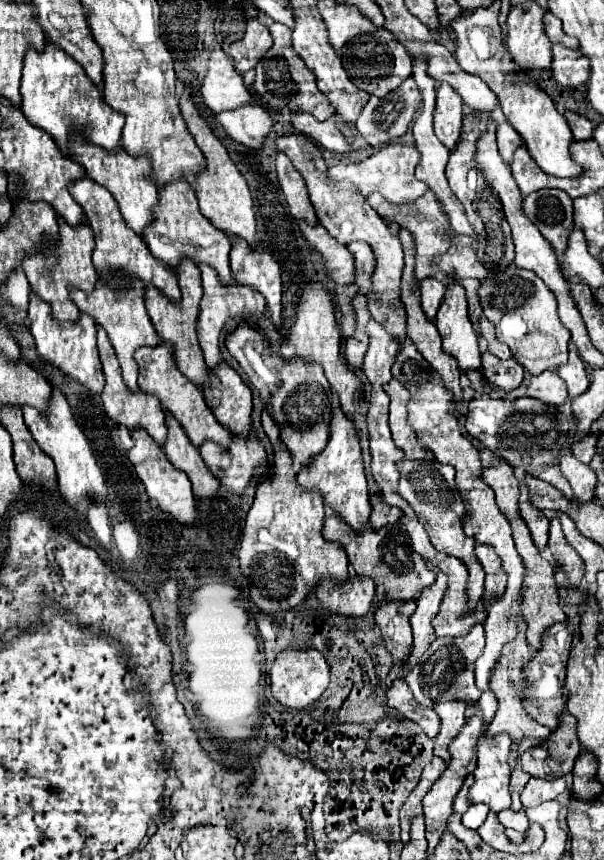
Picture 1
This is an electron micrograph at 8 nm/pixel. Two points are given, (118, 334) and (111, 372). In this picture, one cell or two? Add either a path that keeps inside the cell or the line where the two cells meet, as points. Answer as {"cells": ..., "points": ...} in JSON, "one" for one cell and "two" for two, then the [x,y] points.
{"cells":"two","points":[[97,326],[100,326],[108,334],[108,339],[118,358],[121,376],[126,387],[133,392],[138,392],[139,390]]}

